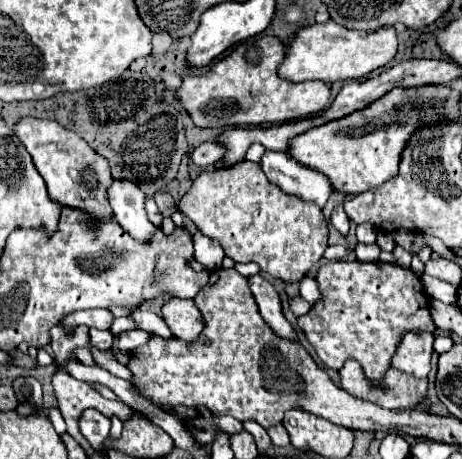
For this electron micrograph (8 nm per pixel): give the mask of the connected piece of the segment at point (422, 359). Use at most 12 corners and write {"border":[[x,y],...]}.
{"border":[[403,333],[393,367],[413,377],[431,369],[433,333]]}

